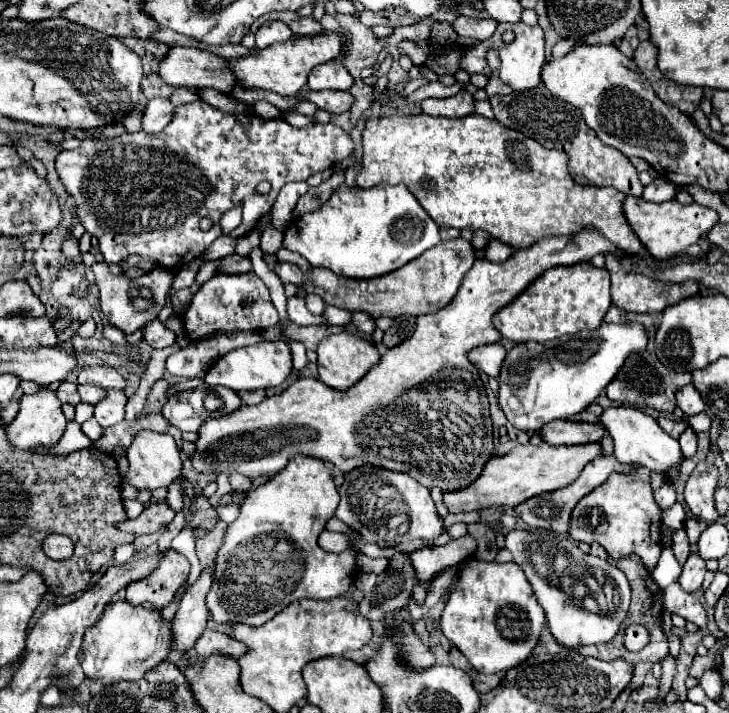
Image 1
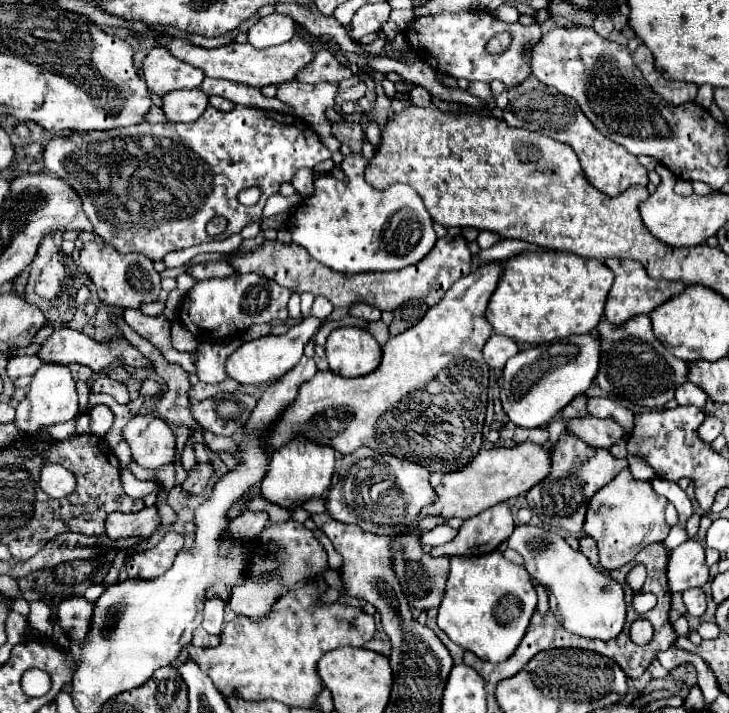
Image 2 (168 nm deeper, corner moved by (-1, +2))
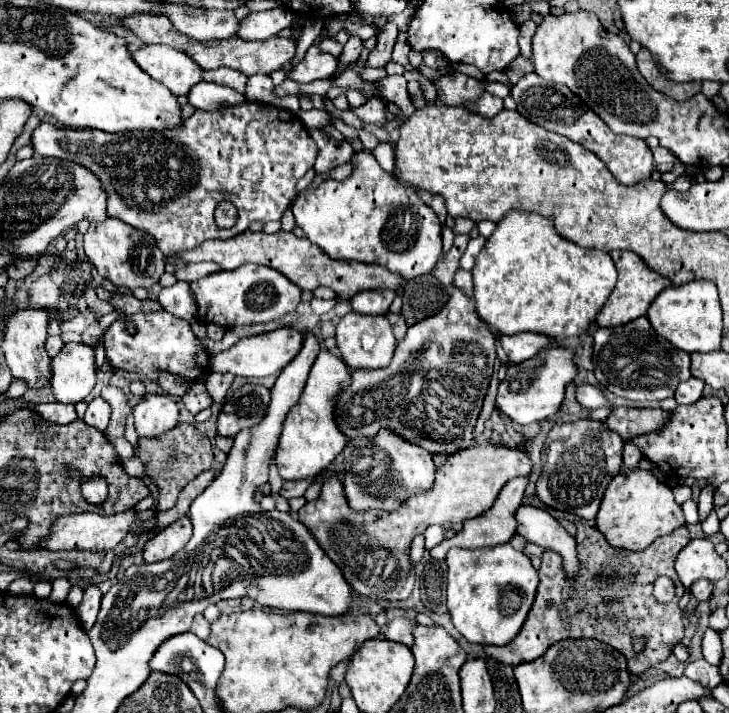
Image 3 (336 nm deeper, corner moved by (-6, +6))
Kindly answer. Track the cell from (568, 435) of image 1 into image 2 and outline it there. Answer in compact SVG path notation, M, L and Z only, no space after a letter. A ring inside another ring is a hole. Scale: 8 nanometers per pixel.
M593 416L575 418L569 422L569 432L579 436L593 448L611 448L617 440L625 438L621 424L613 420L597 420Z

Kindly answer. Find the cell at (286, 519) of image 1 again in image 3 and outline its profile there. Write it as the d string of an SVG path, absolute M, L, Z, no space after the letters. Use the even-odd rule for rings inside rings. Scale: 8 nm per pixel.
M320 352L310 370L302 398L284 420L282 436L276 450L276 466L282 480L296 482L304 478L316 478L324 470L328 470L334 458L344 450L348 438L338 430L334 422L334 398L338 396L338 390L348 384L350 368L342 362L342 358L336 358L330 352Z

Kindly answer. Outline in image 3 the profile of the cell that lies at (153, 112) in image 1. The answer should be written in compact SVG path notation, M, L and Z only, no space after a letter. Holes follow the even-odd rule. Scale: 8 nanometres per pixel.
M198 82L190 88L188 102L196 110L216 110L218 106L244 102L244 94L240 94L232 88L226 88L226 86L218 86L218 84L210 84L210 82Z

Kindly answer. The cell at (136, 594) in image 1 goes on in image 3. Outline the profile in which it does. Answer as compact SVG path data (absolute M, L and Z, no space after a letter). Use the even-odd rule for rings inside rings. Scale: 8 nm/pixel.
M188 516L166 526L160 534L156 534L152 540L144 544L144 552L142 552L144 562L160 562L172 558L176 552L180 552L186 546L190 534L192 534L192 522Z

